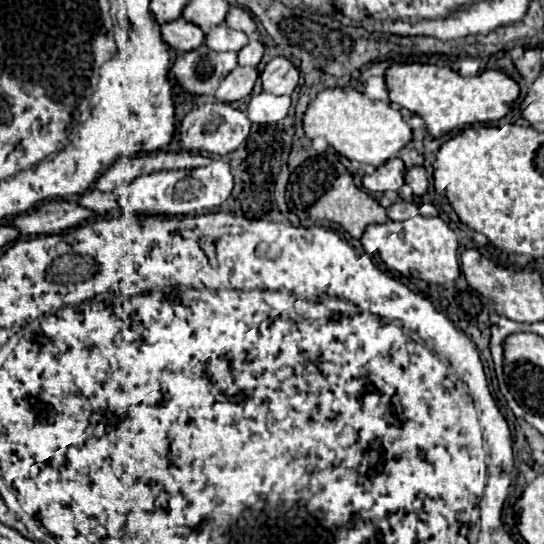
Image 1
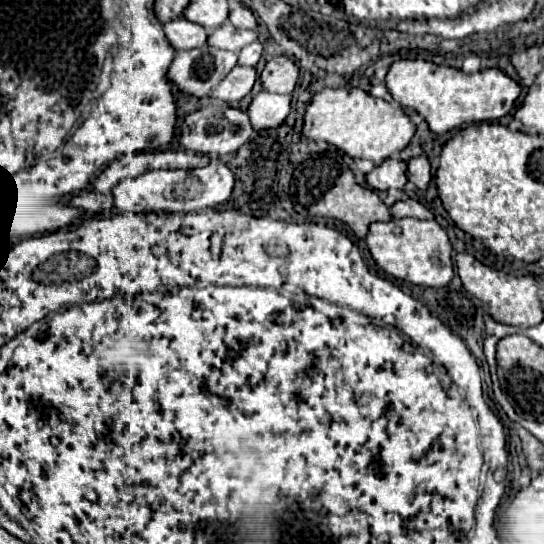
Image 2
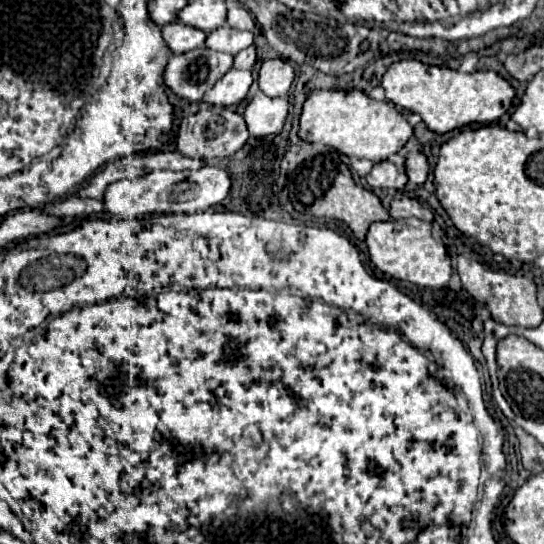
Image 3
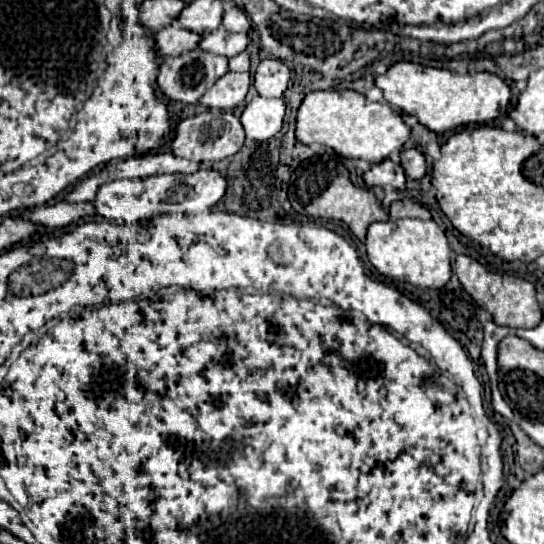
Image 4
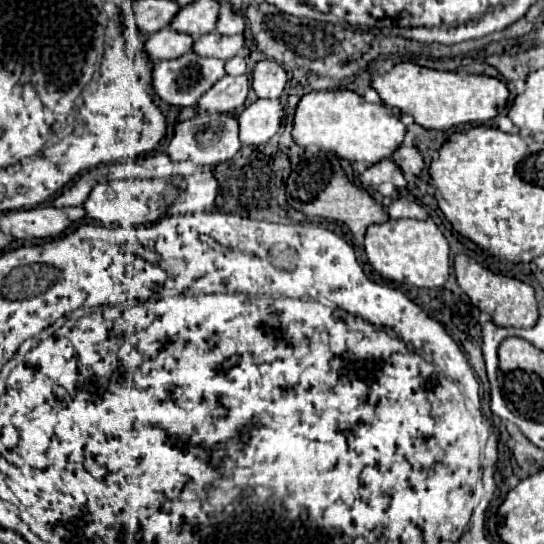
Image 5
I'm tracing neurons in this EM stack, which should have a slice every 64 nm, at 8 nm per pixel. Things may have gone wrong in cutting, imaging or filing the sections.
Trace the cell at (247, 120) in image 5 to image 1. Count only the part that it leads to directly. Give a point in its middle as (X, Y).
(264, 108)

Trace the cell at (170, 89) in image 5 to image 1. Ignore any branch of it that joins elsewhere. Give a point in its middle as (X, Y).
(198, 72)

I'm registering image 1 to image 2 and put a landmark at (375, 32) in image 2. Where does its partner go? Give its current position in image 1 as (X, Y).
(370, 35)

